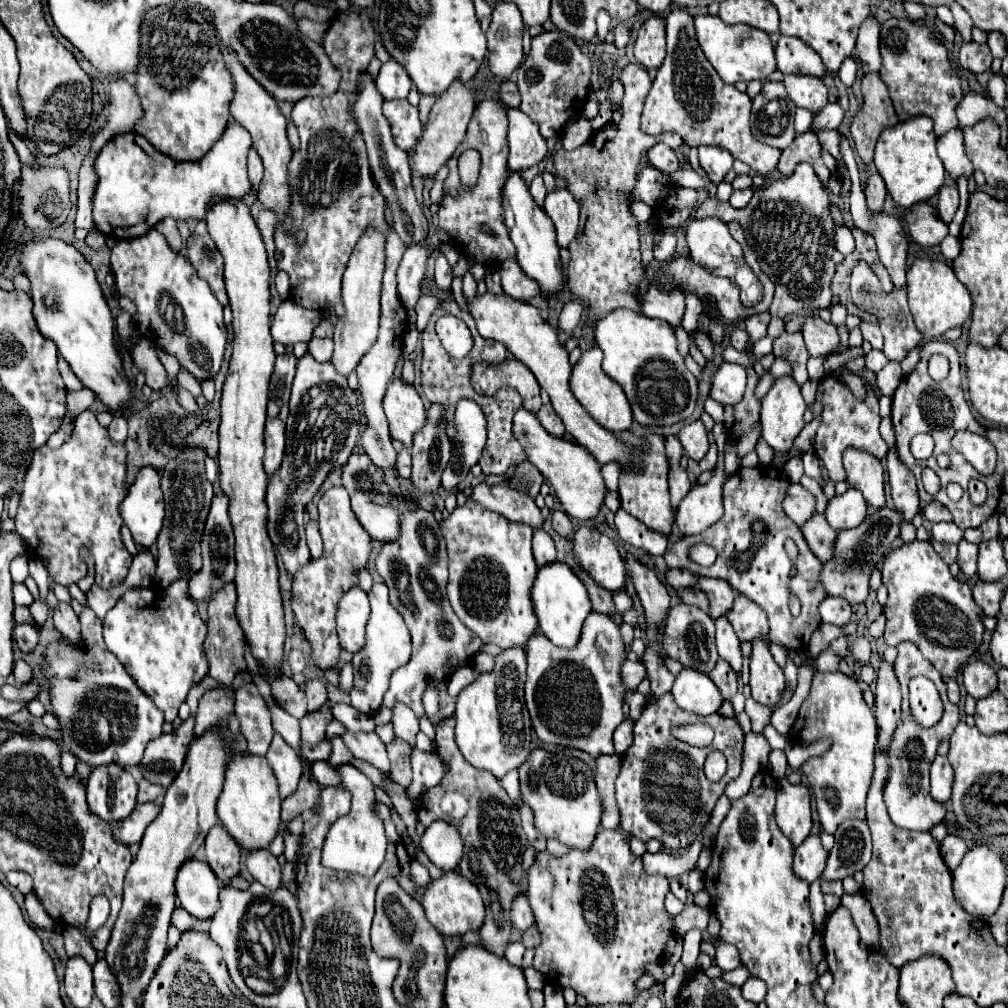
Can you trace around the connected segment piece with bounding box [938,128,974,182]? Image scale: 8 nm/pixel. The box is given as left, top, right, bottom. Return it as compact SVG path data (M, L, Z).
M950 130L944 138L938 140L938 156L944 162L944 168L948 176L958 182L964 174L974 174L974 168L970 160L966 158L964 146L962 146L962 130Z

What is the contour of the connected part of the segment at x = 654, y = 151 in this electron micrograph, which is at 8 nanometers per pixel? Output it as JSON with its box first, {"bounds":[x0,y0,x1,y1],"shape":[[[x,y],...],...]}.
{"bounds":[648,144,678,174],"shape":[[[654,144],[648,150],[648,160],[654,168],[662,170],[664,174],[672,174],[678,168],[678,158],[676,158],[674,150],[666,144]]]}

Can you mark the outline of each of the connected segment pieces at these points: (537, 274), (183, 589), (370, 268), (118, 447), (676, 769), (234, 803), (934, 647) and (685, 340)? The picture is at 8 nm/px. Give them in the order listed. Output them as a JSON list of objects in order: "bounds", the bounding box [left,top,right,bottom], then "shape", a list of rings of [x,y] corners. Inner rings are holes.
[{"bounds":[502,172,562,298],"shape":[[[508,172],[508,178],[502,188],[502,210],[504,210],[504,224],[510,232],[510,238],[516,246],[516,258],[520,268],[534,280],[538,280],[540,290],[544,298],[550,298],[556,294],[562,286],[562,264],[560,264],[560,254],[558,254],[558,244],[556,244],[556,230],[552,226],[550,216],[538,206],[528,190],[528,184],[520,176],[520,172]]]},{"bounds":[104,576,208,722],"shape":[[[182,576],[182,578],[174,580],[168,588],[158,590],[156,598],[154,598],[154,592],[148,592],[148,588],[134,586],[116,602],[116,606],[104,618],[104,638],[106,638],[108,650],[124,664],[126,672],[144,690],[144,694],[148,694],[150,700],[164,712],[166,722],[176,720],[178,706],[186,700],[188,690],[208,674],[208,662],[206,662],[206,656],[202,650],[202,642],[206,636],[206,624],[198,614],[196,600],[190,598],[188,582],[190,582],[190,578]]]},{"bounds":[332,230,384,376],"shape":[[[368,230],[364,238],[356,244],[356,250],[352,252],[352,258],[348,262],[348,268],[344,272],[342,280],[342,304],[346,308],[346,314],[338,320],[334,326],[334,354],[332,364],[338,370],[338,374],[346,376],[356,370],[360,358],[374,346],[380,326],[380,282],[384,272],[384,236],[376,234],[374,230]]]},{"bounds":[16,412,132,588],"shape":[[[82,412],[76,418],[70,440],[58,450],[50,450],[48,446],[42,446],[40,450],[36,450],[30,470],[26,472],[26,478],[22,484],[22,502],[16,514],[16,530],[22,532],[22,538],[26,538],[30,552],[48,564],[48,572],[54,578],[54,582],[62,586],[78,582],[82,576],[86,576],[88,566],[80,556],[80,550],[88,550],[90,556],[94,558],[96,584],[102,588],[120,584],[128,572],[132,554],[124,548],[120,540],[122,522],[118,516],[118,504],[126,494],[126,486],[124,486],[126,450],[122,448],[124,444],[114,444],[108,438],[106,428],[98,424],[92,412]]]},{"bounds":[616,694,744,852],"shape":[[[664,694],[656,700],[648,700],[640,718],[634,722],[634,742],[622,756],[622,766],[616,780],[620,828],[628,836],[634,836],[642,842],[656,838],[658,842],[662,842],[664,848],[676,852],[688,848],[708,822],[710,812],[722,796],[726,784],[740,776],[742,744],[744,734],[736,718],[724,718],[720,714],[710,714],[702,718],[696,714],[688,714],[686,710],[680,710],[676,702],[672,702],[670,694]],[[684,724],[710,724],[714,730],[712,744],[706,748],[694,748],[692,744],[674,738],[672,730]],[[714,750],[720,750],[728,760],[728,770],[720,782],[710,782],[704,774],[704,760]]]},{"bounds":[218,754,280,848],"shape":[[[238,754],[228,764],[226,782],[218,798],[218,818],[242,848],[268,848],[280,826],[280,796],[272,768],[264,756]]]},{"bounds":[882,540,984,676],"shape":[[[914,540],[894,548],[882,564],[882,582],[888,588],[886,612],[886,644],[898,646],[908,640],[918,646],[922,656],[946,676],[956,676],[962,662],[966,662],[982,642],[984,626],[978,618],[982,610],[972,598],[968,584],[958,584],[950,576],[948,566],[942,562],[932,542]]]},{"bounds":[676,325,690,357],"shape":[[[679,325],[676,330],[676,337],[678,340],[678,350],[682,357],[685,357],[689,354],[690,341],[688,334],[683,329],[682,325]]]}]

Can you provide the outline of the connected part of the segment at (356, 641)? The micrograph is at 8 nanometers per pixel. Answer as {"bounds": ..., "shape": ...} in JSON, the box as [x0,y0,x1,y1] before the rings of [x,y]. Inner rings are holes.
{"bounds":[336,588,370,652],"shape":[[[350,588],[342,594],[338,602],[336,612],[336,624],[338,624],[338,638],[340,646],[346,652],[356,652],[360,646],[364,646],[364,626],[368,622],[370,604],[368,596],[360,588]]]}

